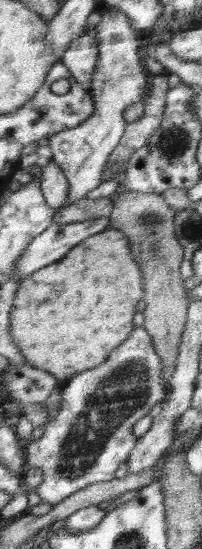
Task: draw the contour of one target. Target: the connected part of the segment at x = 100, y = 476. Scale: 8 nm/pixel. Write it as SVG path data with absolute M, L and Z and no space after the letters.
M138 327L131 338L124 342L124 346L115 351L104 365L77 375L63 385L59 415L47 424L40 439L25 442L27 466L43 470L44 482L38 486L38 494L44 502L53 506L98 482L114 480L116 472L140 444L135 434L136 426L154 408L154 404L164 398L164 360L156 351L155 340L149 332Z

